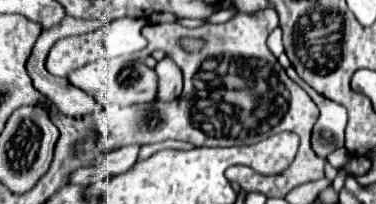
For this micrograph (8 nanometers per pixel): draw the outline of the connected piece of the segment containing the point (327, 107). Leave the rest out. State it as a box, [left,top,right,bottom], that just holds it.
[286,66,346,161]

